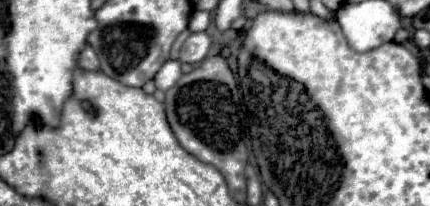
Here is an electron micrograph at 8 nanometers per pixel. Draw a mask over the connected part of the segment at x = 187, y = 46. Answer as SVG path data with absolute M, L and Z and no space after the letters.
M195 32L191 34L183 46L181 46L181 56L179 62L189 62L189 64L197 64L201 60L205 60L207 50L209 50L209 36L205 32Z

